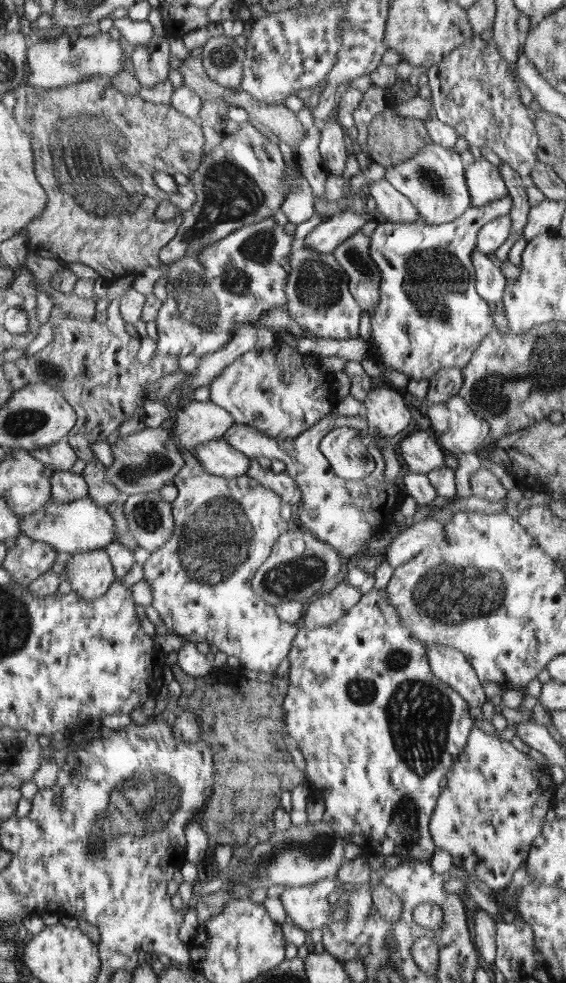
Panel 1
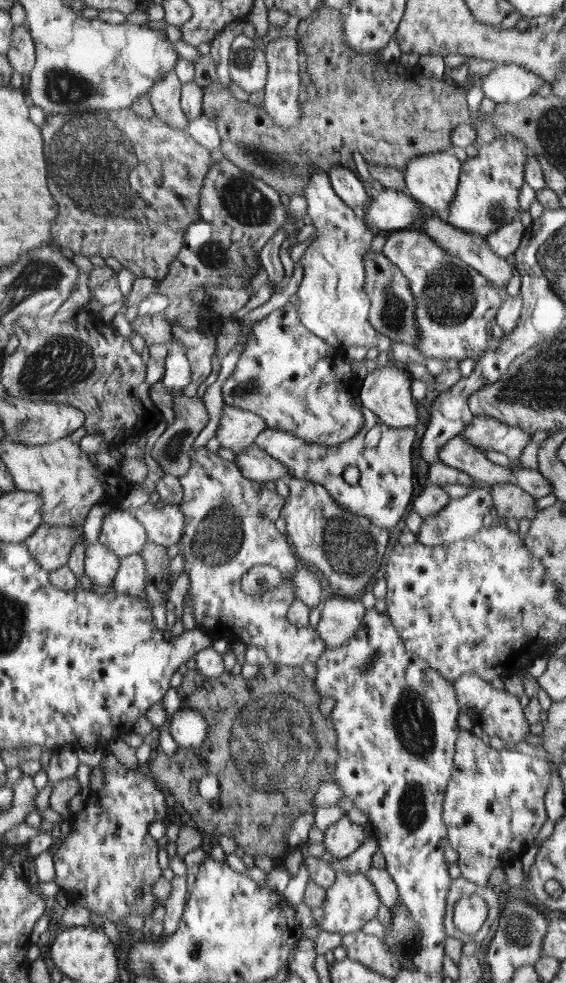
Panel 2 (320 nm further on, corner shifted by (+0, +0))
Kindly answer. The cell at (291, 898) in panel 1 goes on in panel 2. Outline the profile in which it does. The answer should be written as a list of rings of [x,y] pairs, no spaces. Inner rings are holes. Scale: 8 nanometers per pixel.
[[[337,872],[336,880],[330,888],[326,888],[324,901],[324,919],[318,926],[322,931],[337,932],[343,936],[359,933],[360,928],[378,914],[380,898],[370,879],[361,872]]]

